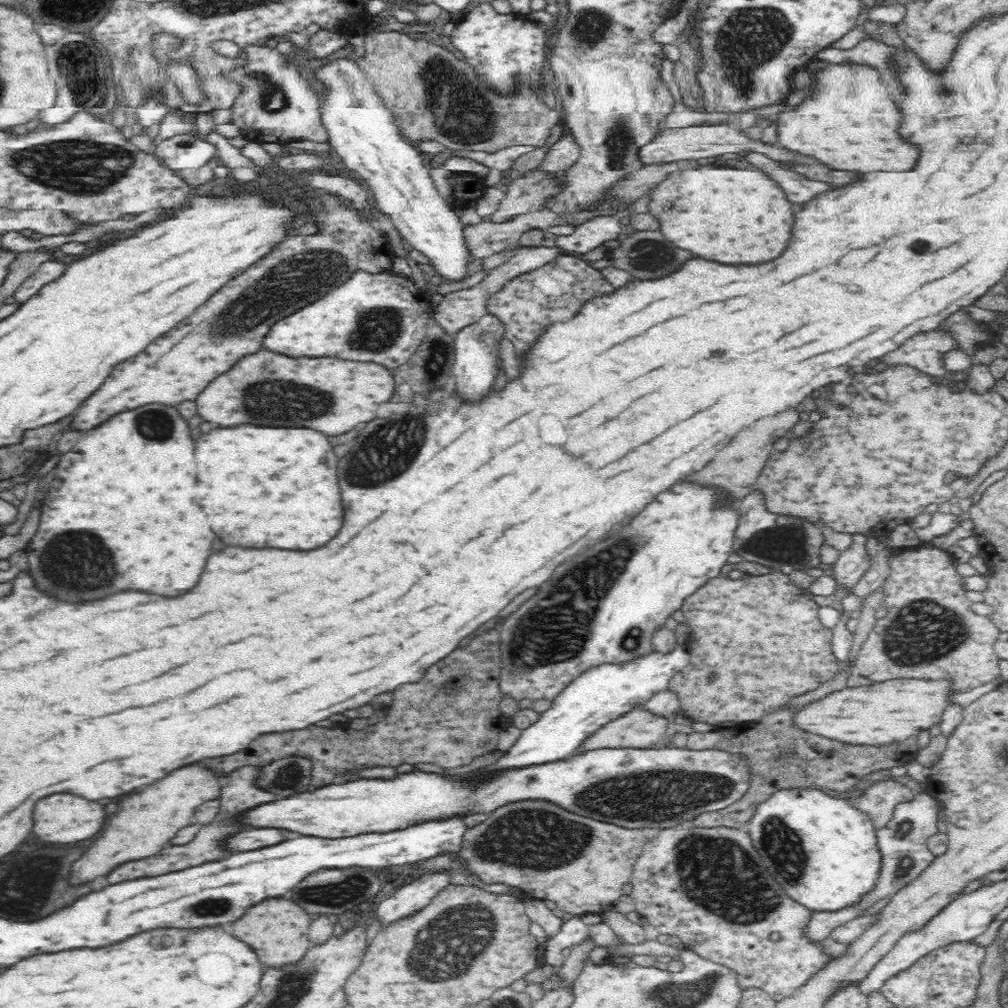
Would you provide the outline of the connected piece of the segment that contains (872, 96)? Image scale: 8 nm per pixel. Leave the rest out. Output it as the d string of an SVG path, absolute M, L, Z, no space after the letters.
M855 63L828 64L814 78L813 95L804 99L793 110L780 112L776 121L778 142L794 152L814 156L820 162L836 170L852 172L908 172L916 166L920 148L916 144L904 142L898 134L902 124L902 112L896 102L890 98L888 88L891 82L881 72L870 65Z

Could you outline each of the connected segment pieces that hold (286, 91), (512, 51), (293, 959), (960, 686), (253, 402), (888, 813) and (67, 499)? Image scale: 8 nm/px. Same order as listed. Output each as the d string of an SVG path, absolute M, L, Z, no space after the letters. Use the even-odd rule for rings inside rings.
M268 45L246 47L248 66L236 68L228 78L244 88L236 97L236 104L228 108L230 123L237 124L242 134L253 143L270 142L285 144L293 140L310 140L328 143L328 133L321 121L318 96L310 89L304 76L276 47Z
M482 3L469 13L455 20L455 29L451 33L452 44L462 52L463 60L474 68L474 71L487 86L501 95L508 95L515 88L516 74L527 76L530 84L543 86L543 68L546 62L546 29L538 26L538 22L514 13L501 14L490 3Z
M272 898L264 900L264 904L252 906L240 920L226 924L224 928L230 928L230 934L236 936L238 940L246 942L258 956L258 961L262 967L268 969L279 969L296 964L304 958L310 945L308 931L313 916L304 914L304 910L298 908L296 902L284 900L284 898Z
M930 546L918 548L918 550L914 550L914 552L899 551L896 555L890 557L889 575L883 582L883 589L885 590L883 608L887 613L885 617L875 622L867 639L862 642L861 649L855 658L855 667L853 668L854 674L866 676L866 678L870 678L870 680L874 680L874 682L884 682L884 680L890 680L890 678L922 678L922 680L940 680L943 678L944 680L952 681L952 688L955 692L970 691L1000 676L999 658L994 654L994 647L992 647L999 630L995 628L993 622L988 619L988 617L983 618L971 609L970 600L964 596L964 592L967 590L964 589L962 576L960 576L955 569L957 563L957 559L947 551Z
M268 350L244 356L228 374L210 382L196 398L204 422L228 428L238 424L312 428L326 436L350 432L360 422L378 416L378 406L394 394L394 378L376 362L350 362L338 358L288 358Z
M898 781L876 782L854 802L854 808L864 812L871 819L874 828L880 830L893 818L895 806L910 802L915 795L914 790Z
M148 404L130 412L120 412L116 416L112 416L112 420L100 424L94 430L85 431L80 440L72 446L70 452L66 452L59 458L56 464L56 474L52 481L48 496L45 499L40 514L40 524L37 532L34 534L30 542L24 548L28 555L29 568L27 570L32 583L36 582L38 590L56 596L56 600L64 600L64 602L94 602L94 600L102 600L100 596L108 596L114 592L122 592L122 590L138 590L138 592L146 592L146 594L158 594L158 596L180 596L186 590L194 588L208 556L212 554L212 542L214 542L214 532L210 530L204 512L200 510L200 506L194 500L194 490L196 490L196 472L192 472L194 464L194 442L190 438L190 430L188 424L182 420L182 416L176 412L176 408L168 408L162 404ZM182 476L186 480L186 484L176 484L176 478ZM82 564L120 564L120 566L82 566Z

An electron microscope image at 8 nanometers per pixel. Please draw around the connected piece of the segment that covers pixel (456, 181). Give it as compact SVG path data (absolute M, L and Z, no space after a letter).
M451 172L450 182L452 182L452 200L456 210L462 205L476 204L479 198L482 198L486 190L484 176L476 173Z

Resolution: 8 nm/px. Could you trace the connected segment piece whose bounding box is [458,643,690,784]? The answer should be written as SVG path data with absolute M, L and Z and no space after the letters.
M677 643L675 649L667 655L655 650L640 659L631 660L624 664L602 664L598 668L590 668L584 676L575 678L554 700L548 710L529 727L522 729L520 737L514 746L498 758L494 764L479 770L467 777L460 777L463 782L484 782L502 772L532 768L570 758L584 743L584 740L594 734L602 724L606 724L618 716L632 711L637 705L648 702L652 694L666 691L670 679L688 664L688 648L685 644Z

